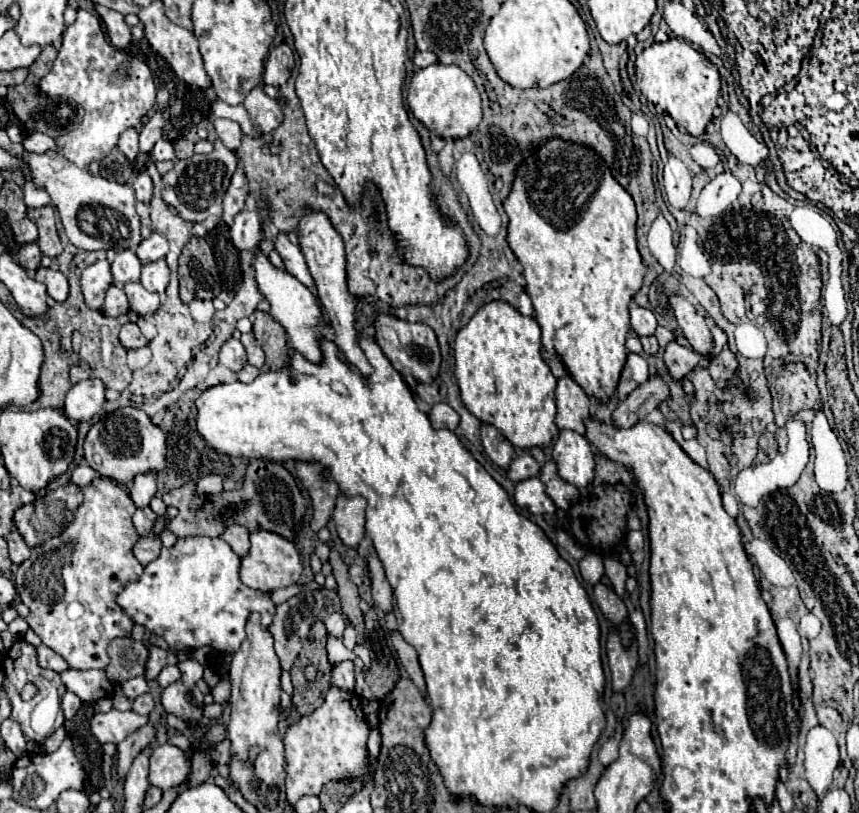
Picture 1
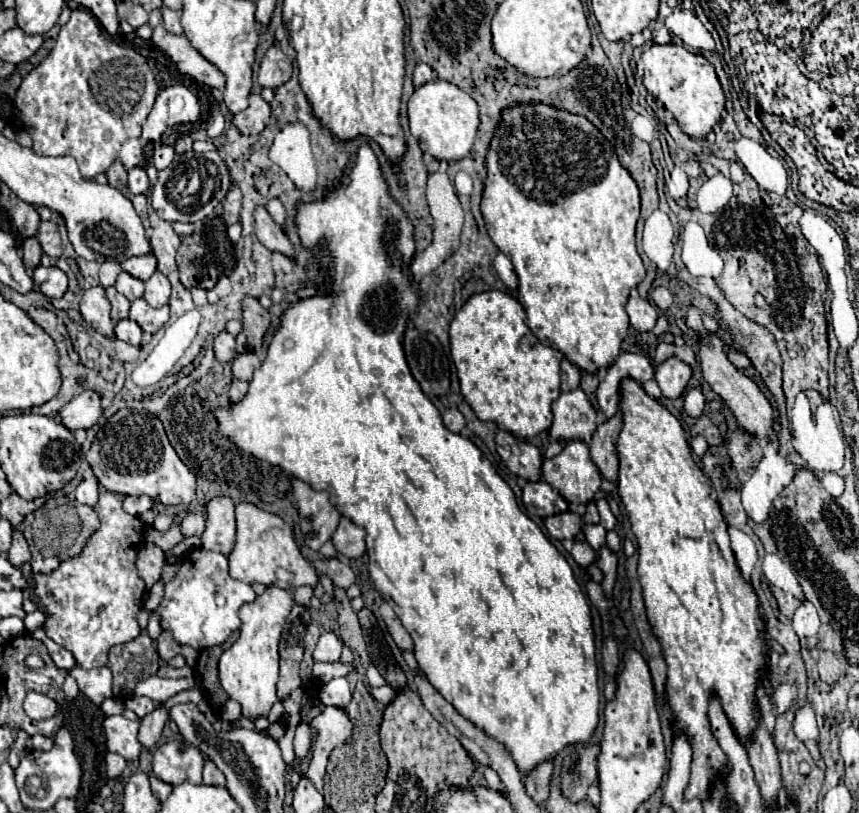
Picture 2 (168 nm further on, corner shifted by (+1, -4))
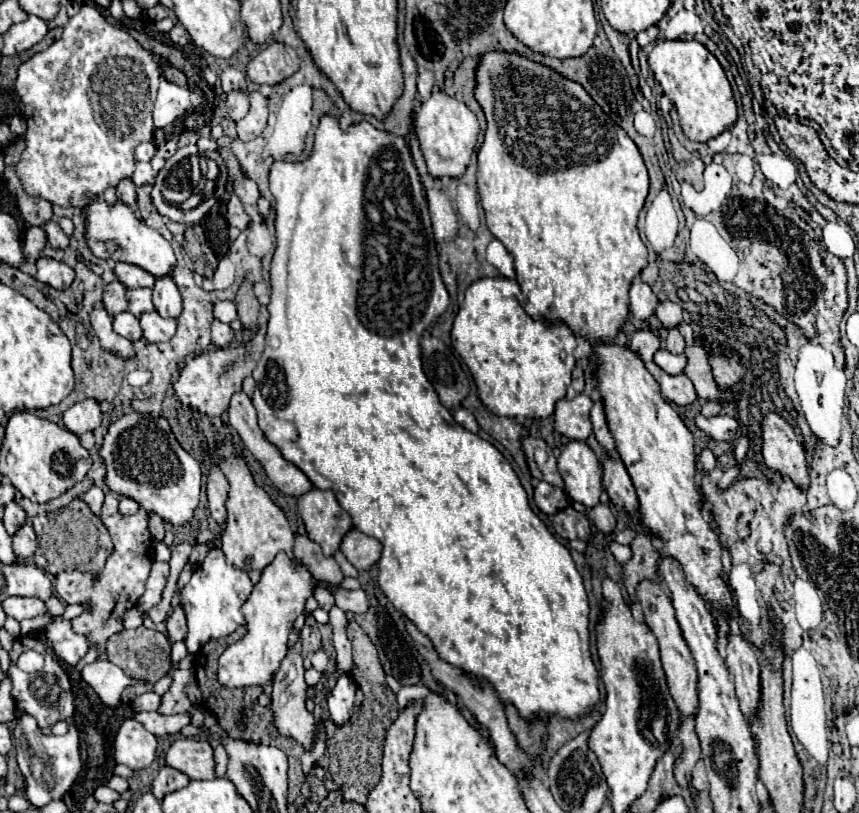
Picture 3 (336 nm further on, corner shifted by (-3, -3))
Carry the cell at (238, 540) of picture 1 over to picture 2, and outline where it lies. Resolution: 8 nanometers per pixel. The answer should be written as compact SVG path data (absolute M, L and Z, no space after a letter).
M214 497L208 505L208 525L202 535L202 547L210 551L220 551L224 555L232 553L236 541L236 519L234 501L230 497Z

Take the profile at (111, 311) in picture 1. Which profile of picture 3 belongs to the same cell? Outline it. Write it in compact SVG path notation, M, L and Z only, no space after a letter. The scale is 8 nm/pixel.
M118 280L110 282L106 288L104 288L104 308L110 316L118 314L118 312L126 312L128 310L128 300L126 300L126 286L120 284Z

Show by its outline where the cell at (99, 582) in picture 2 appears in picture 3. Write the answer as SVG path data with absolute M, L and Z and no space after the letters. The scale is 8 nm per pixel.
M106 494L104 506L102 506L102 522L108 528L112 542L114 542L114 552L106 560L106 568L98 580L94 580L92 574L84 572L60 572L56 576L56 594L62 602L76 604L76 602L90 602L90 610L84 612L82 616L72 620L72 628L78 634L84 634L90 642L90 646L106 646L106 640L120 632L124 626L120 622L120 616L126 608L132 608L134 602L142 596L145 590L146 578L150 574L150 550L152 538L148 529L149 515L146 510L138 510L132 516L122 516L118 512L118 498L114 494Z

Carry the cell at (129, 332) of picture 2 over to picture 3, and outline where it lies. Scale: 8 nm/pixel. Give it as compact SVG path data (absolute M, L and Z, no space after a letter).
M120 312L114 316L114 330L132 342L142 338L142 328L138 324L138 318L130 312Z

